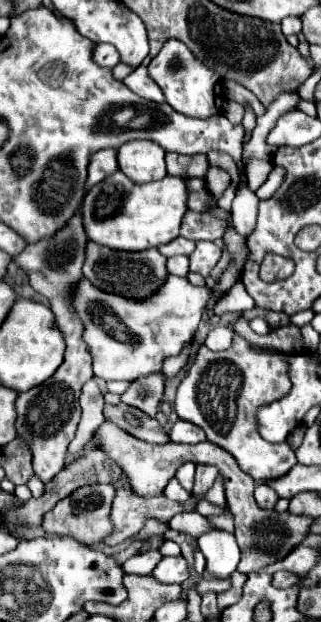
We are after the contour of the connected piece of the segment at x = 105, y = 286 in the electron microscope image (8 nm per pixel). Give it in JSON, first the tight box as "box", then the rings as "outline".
{"box":[83,241,169,299],"outline":[[[89,241],[83,275],[101,291],[123,295],[127,299],[149,299],[155,291],[159,291],[159,287],[163,285],[163,279],[169,275],[165,263],[167,263],[167,257],[163,257],[157,249],[131,253],[131,251],[115,251]]]}

